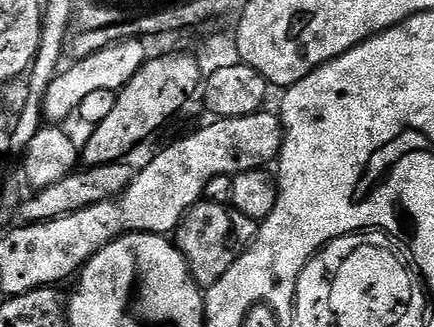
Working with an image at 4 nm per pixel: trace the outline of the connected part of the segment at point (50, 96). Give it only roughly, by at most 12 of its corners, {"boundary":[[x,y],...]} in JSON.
{"boundary":[[140,39],[60,69],[43,113],[62,123],[89,92],[119,92],[149,58]]}

